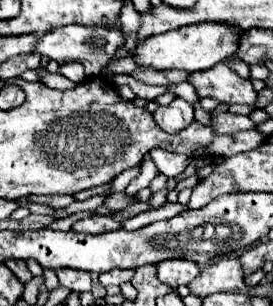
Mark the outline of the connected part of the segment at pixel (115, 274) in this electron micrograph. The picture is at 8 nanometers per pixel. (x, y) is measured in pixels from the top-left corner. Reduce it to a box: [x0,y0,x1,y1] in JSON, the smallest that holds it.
[99,271,135,287]

